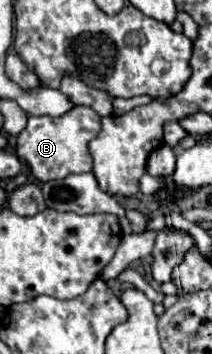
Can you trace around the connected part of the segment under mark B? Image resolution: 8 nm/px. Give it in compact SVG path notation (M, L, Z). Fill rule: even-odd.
M74 106L70 112L52 118L52 116L28 116L28 124L26 128L18 134L18 142L16 142L16 154L18 158L26 160L30 164L32 174L40 180L40 182L48 182L48 180L60 180L68 174L80 174L80 172L90 172L92 170L92 158L88 152L88 142L98 134L100 130L100 116L88 108L88 106Z

